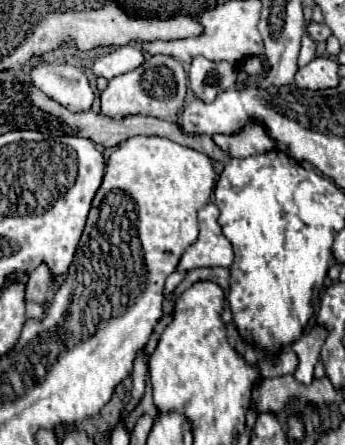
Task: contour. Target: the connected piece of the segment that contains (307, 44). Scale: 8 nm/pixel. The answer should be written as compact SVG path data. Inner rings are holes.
M308 33L302 35L302 47L300 47L300 55L298 55L298 65L302 67L304 63L310 63L314 59L316 53L316 43L310 39Z

